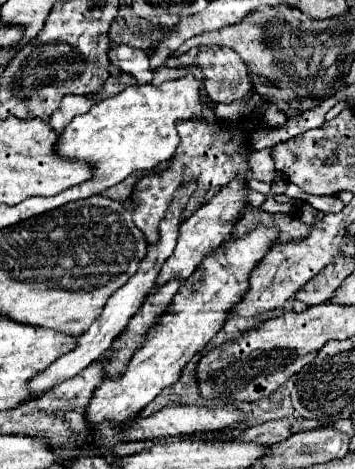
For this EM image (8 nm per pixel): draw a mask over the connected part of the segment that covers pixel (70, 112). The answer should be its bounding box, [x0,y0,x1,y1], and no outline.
[49,95,95,133]

